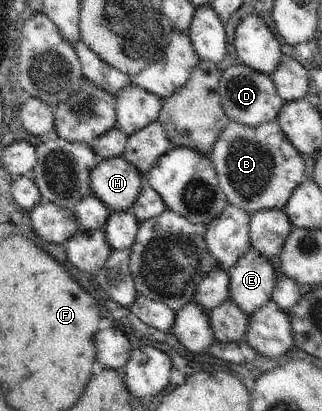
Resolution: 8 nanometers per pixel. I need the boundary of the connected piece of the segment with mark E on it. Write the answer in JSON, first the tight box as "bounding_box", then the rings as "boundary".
{"bounding_box":[228,248,277,317],"boundary":[[[253,248],[228,272],[230,297],[248,317],[268,305],[277,283],[270,259]]]}

